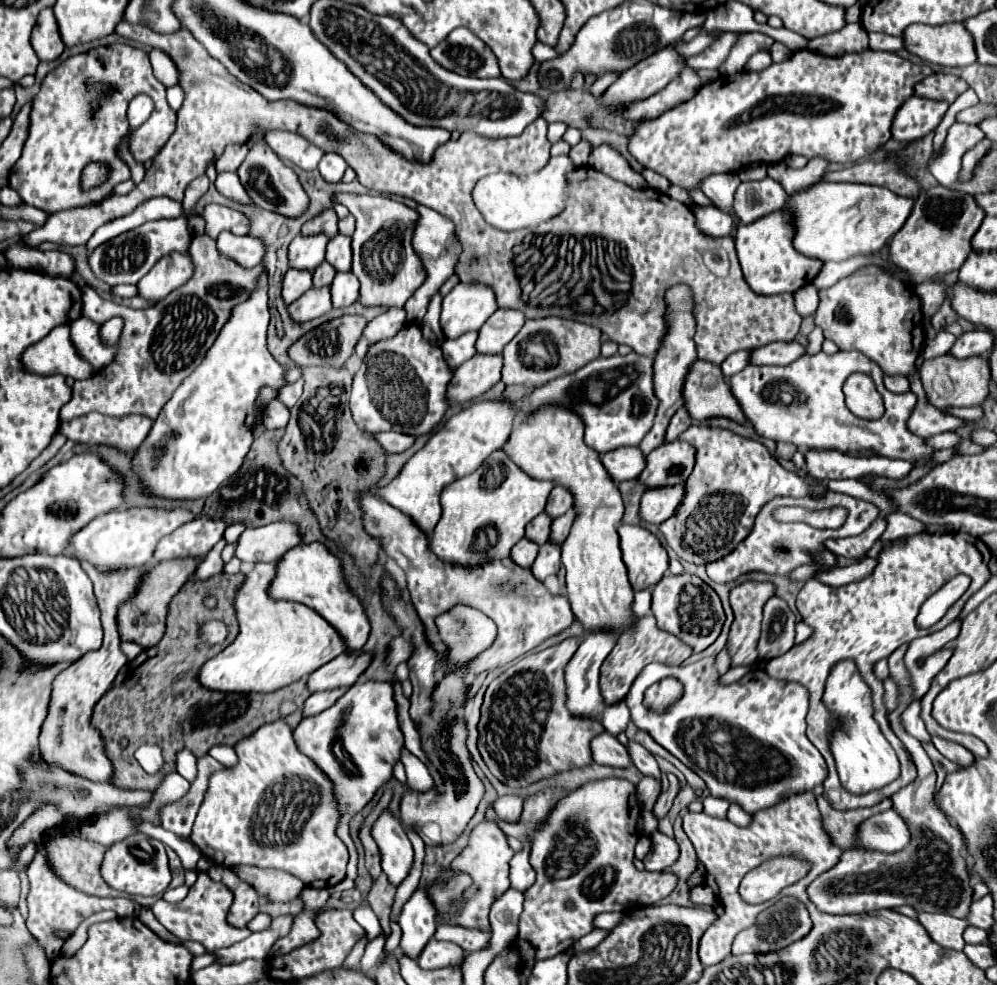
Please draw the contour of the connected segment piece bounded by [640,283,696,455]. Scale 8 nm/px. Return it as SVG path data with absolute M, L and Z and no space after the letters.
M682 283L674 285L664 295L664 303L666 303L666 315L664 315L664 319L666 319L666 337L662 337L662 347L654 355L654 393L658 395L660 405L658 405L652 429L646 433L646 437L640 443L640 449L644 451L644 455L648 455L652 449L656 449L664 443L664 431L666 431L672 415L676 413L678 407L684 405L684 399L682 399L684 377L686 377L690 365L696 359L696 347L694 347L696 323L694 323L694 301L692 301L690 287L686 287Z

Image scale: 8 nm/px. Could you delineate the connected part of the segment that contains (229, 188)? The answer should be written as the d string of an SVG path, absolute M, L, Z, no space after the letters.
M218 173L218 179L216 179L216 189L220 195L236 201L236 203L242 203L242 205L252 205L250 197L246 195L240 179L236 173Z

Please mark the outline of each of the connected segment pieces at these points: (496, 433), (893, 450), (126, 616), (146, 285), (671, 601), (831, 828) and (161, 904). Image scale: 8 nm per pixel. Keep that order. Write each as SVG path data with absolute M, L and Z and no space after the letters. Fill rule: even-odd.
M508 401L474 403L472 407L448 419L446 425L438 429L430 441L410 457L410 461L386 487L372 486L371 492L373 495L379 494L386 503L400 509L402 513L408 513L420 531L430 535L440 519L440 491L452 481L476 471L476 467L482 465L492 451L506 443L516 415L514 411L516 409Z
M838 351L834 355L826 355L826 353L818 353L818 355L802 355L796 359L796 363L790 363L786 367L752 367L752 369L744 369L740 373L736 373L734 377L730 377L730 387L734 391L734 397L738 399L738 403L742 405L744 415L754 423L754 429L772 439L772 441L790 441L796 447L814 447L814 449L836 449L842 453L848 451L872 451L874 455L882 455L888 459L906 459L906 461L928 461L936 449L930 447L926 443L924 437L914 435L906 421L916 405L916 395L910 391L906 395L896 395L886 391L884 383L884 371L878 367L878 363L874 363L872 359L864 357L858 351ZM850 373L868 373L882 399L884 399L884 415L880 419L868 421L868 419L860 419L856 417L844 403L844 393L842 393L842 385L846 381L846 377Z
M174 559L174 561L162 561L152 565L144 575L142 581L138 583L136 595L122 603L118 611L118 633L122 641L134 641L142 645L144 649L156 645L162 635L164 635L164 623L166 623L166 613L168 613L168 603L170 599L180 591L180 587L190 579L190 575L196 569L194 559Z
M170 253L168 257L162 257L146 277L138 281L138 295L146 301L158 303L166 295L170 295L178 285L184 285L192 277L194 265L188 255L182 253Z
M666 573L652 589L652 613L658 621L658 627L676 635L686 645L694 647L694 651L704 651L708 645L716 641L720 629L724 625L724 611L716 591L706 585L700 577L682 573L670 575Z
M818 797L818 807L820 807L824 831L830 835L830 839L832 839L838 847L850 849L854 829L856 829L864 819L868 819L870 815L888 809L888 807L890 807L890 799L884 799L884 801L880 801L878 805L874 805L874 807L860 807L860 809L854 809L854 811L838 811L838 809L834 809L824 797Z
M206 871L198 873L198 881L190 887L190 893L180 903L168 903L164 899L158 899L152 905L152 913L156 919L176 937L182 941L198 941L206 947L207 952L214 952L220 948L226 948L250 935L248 929L234 929L226 923L226 913L232 903L232 893L226 885L210 879Z

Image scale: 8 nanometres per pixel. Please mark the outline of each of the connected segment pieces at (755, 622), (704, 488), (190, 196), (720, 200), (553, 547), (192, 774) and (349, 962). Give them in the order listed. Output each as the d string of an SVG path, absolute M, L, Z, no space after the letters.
M740 583L730 591L730 607L734 611L734 621L728 633L728 643L726 649L732 657L732 667L744 665L750 667L758 661L758 651L756 651L756 643L760 639L760 621L762 621L762 607L764 603L774 595L774 585L772 583Z
M692 423L680 439L696 449L696 465L686 479L686 491L674 515L674 531L672 521L664 521L660 531L676 555L694 565L708 565L732 553L748 537L760 507L774 495L804 497L810 493L810 483L820 483L812 475L802 477L796 471L784 469L766 445L730 429Z
M202 175L200 179L194 179L194 181L190 183L190 187L186 189L186 197L184 197L184 201L182 201L184 211L186 211L188 217L198 217L198 213L196 213L196 203L198 203L198 199L208 191L208 187L210 187L210 179L208 179L206 175Z
M726 173L726 175L708 175L704 181L702 181L702 191L704 195L722 211L730 213L734 217L734 231L738 227L738 217L734 215L734 207L732 207L732 201L734 201L734 191L738 189L740 185L740 179L736 173Z
M546 543L540 547L540 553L532 565L534 577L542 583L548 575L556 575L560 569L560 545Z
M180 751L176 755L176 771L186 779L186 781L194 781L196 779L196 757L190 751Z
M364 935L364 937L358 941L358 945L350 951L348 959L344 961L344 967L348 967L348 969L356 969L356 967L358 967L360 959L362 959L362 955L364 955L364 947L366 947L366 943L368 943L368 937Z

